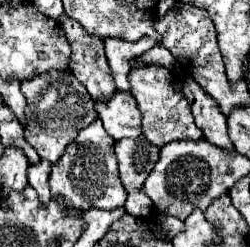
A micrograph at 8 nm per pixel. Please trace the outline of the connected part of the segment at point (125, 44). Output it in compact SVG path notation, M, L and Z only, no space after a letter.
M141 37L139 41L123 41L123 39L105 39L105 53L107 53L107 59L109 59L109 67L111 67L111 75L115 79L115 85L117 89L123 89L123 91L129 91L129 81L127 81L127 75L131 71L131 61L149 51L151 47L157 45L157 41L153 41L151 37Z

